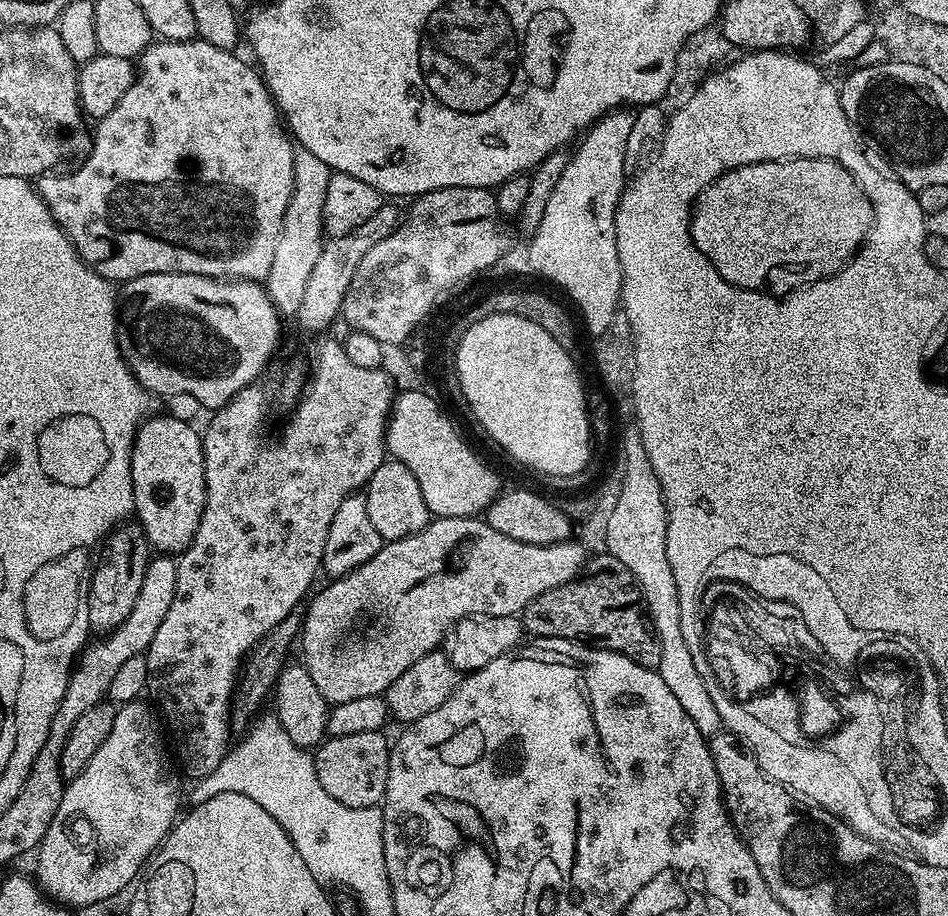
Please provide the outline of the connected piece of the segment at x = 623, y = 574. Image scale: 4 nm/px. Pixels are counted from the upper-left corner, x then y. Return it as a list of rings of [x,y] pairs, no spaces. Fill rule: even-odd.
[[[601,554],[591,557],[590,564],[596,568],[608,568],[605,572],[581,574],[576,579],[534,598],[524,608],[522,623],[525,633],[532,638],[557,636],[563,640],[575,640],[589,646],[605,648],[607,652],[617,652],[630,658],[638,666],[659,669],[662,662],[660,639],[652,628],[640,598],[640,588],[636,580],[618,562],[618,558]],[[589,575],[589,576],[588,576]],[[532,635],[532,636],[531,636]]]

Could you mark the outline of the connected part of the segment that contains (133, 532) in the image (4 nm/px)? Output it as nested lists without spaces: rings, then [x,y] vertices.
[[[121,522],[104,537],[88,582],[88,626],[93,633],[113,632],[130,618],[138,590],[142,590],[142,578],[146,578],[149,559],[150,545],[139,522]]]

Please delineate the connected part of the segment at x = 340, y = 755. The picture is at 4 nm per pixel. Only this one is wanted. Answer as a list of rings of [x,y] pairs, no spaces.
[[[379,731],[328,736],[324,743],[315,749],[318,782],[322,782],[322,787],[326,794],[330,794],[330,798],[338,798],[342,806],[351,808],[375,808],[383,805],[390,766],[390,740],[384,735],[383,731]]]

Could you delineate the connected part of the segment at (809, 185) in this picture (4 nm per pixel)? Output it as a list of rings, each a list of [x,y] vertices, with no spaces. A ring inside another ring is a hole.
[[[796,157],[793,160],[768,160],[766,163],[738,166],[726,174],[722,174],[717,180],[710,182],[710,186],[702,189],[699,196],[695,197],[690,227],[692,229],[692,241],[698,246],[698,250],[702,250],[702,254],[706,254],[706,258],[712,263],[714,270],[718,270],[718,274],[722,274],[722,278],[726,278],[726,282],[751,292],[764,291],[768,295],[781,297],[794,289],[824,280],[839,269],[844,268],[844,265],[859,251],[860,245],[866,241],[868,232],[872,228],[872,222],[872,203],[862,190],[860,183],[848,170],[834,160]]]

